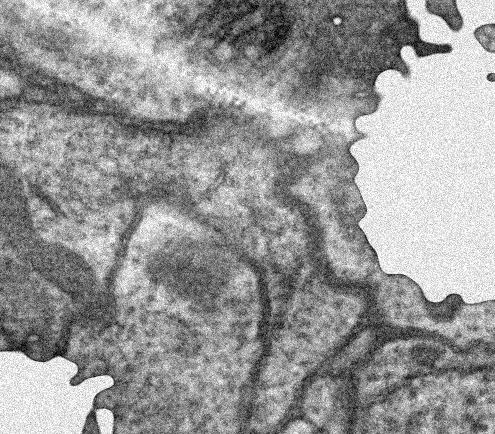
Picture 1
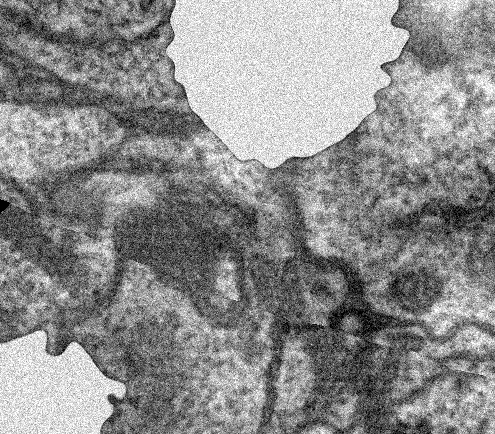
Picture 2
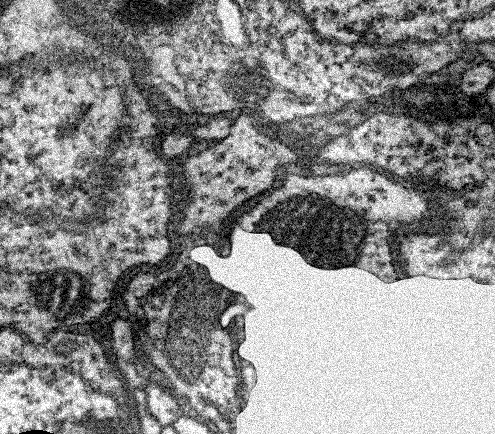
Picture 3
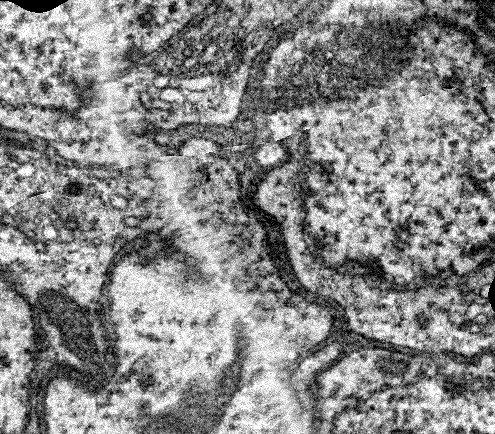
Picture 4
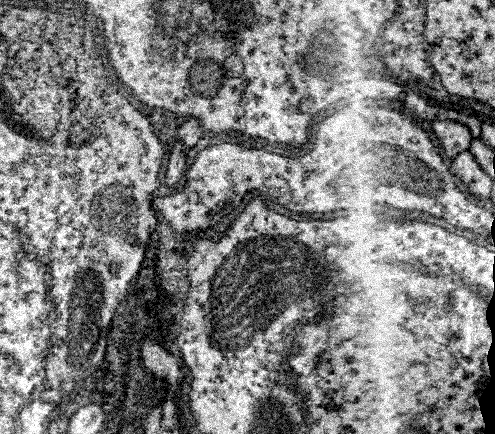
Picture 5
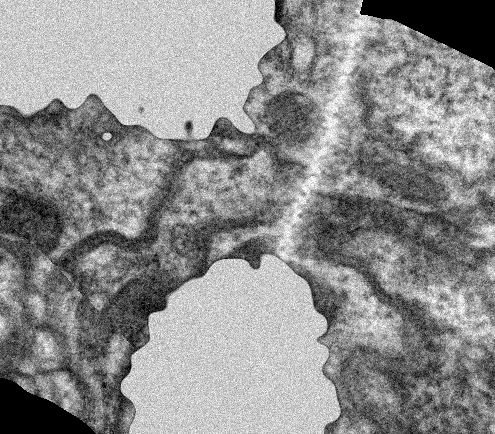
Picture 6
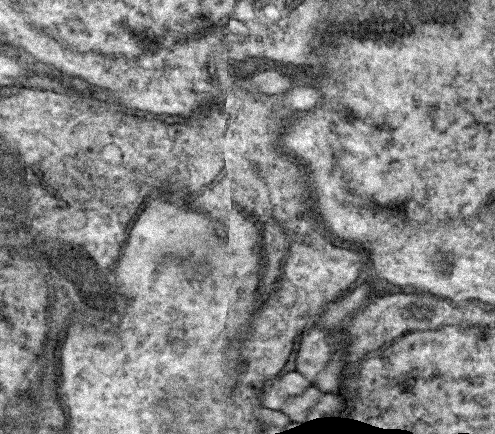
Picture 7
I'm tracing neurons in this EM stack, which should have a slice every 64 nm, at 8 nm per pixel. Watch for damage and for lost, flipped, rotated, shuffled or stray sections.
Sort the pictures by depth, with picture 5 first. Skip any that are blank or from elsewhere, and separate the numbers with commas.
5, 6, 3, 2, 1, 7, 4

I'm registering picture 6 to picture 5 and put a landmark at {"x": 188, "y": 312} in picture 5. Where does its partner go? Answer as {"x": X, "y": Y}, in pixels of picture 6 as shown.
{"x": 330, "y": 258}

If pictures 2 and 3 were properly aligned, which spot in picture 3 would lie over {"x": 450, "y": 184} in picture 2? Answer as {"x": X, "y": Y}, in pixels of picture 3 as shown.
{"x": 26, "y": 191}

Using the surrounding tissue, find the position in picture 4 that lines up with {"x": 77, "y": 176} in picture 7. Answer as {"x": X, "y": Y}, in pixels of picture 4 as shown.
{"x": 55, "y": 218}

